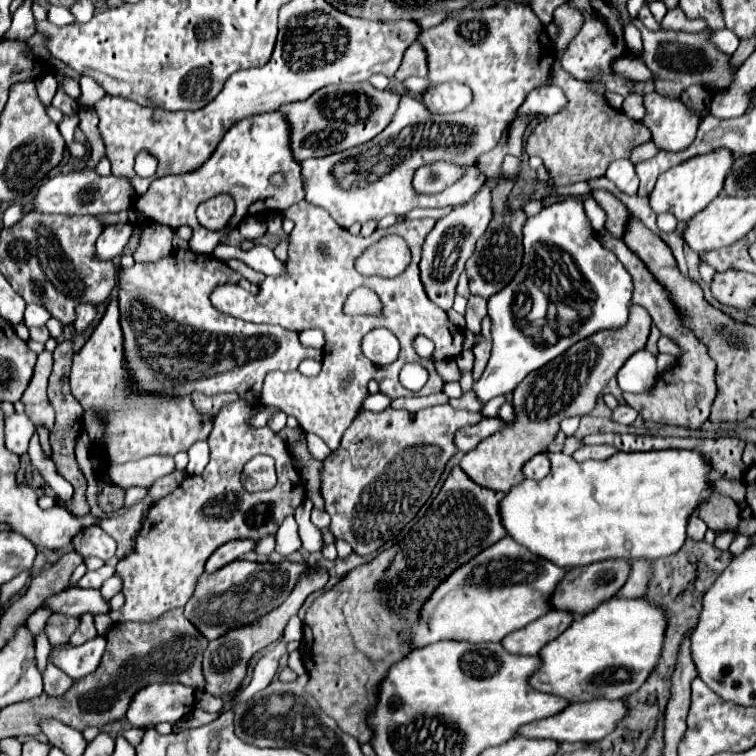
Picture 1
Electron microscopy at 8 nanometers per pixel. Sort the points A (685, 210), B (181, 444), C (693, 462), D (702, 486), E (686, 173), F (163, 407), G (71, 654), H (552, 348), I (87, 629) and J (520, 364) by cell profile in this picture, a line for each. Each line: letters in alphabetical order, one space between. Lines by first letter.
A E
B F
C D
G
H J
I

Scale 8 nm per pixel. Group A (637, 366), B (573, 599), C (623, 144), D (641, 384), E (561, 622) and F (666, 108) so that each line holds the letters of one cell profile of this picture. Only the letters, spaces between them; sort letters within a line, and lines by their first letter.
A D
B
C
E
F

